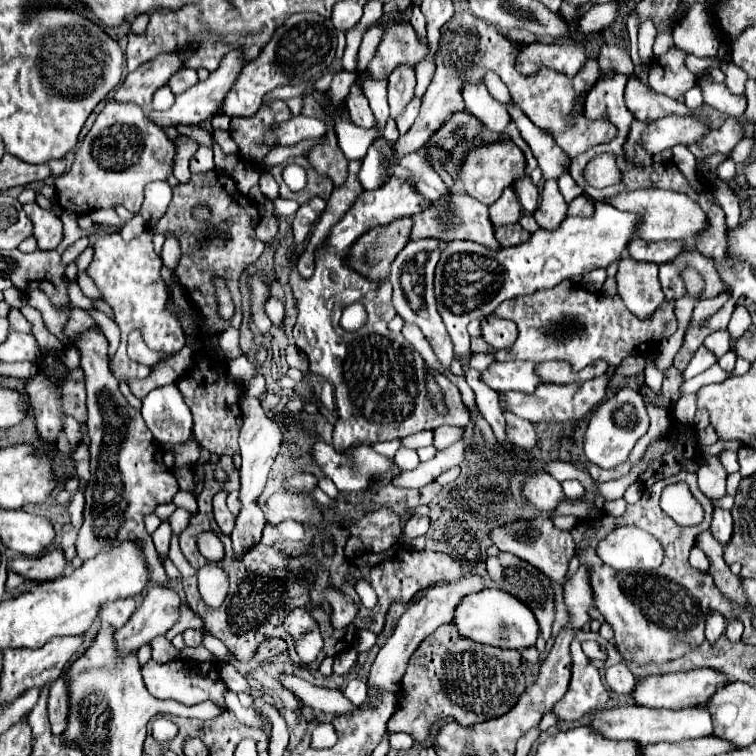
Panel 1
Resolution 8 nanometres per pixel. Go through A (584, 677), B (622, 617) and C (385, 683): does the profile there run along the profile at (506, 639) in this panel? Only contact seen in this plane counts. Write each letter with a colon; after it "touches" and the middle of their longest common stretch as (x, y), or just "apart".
A: apart
B: apart
C: touches (464, 599)

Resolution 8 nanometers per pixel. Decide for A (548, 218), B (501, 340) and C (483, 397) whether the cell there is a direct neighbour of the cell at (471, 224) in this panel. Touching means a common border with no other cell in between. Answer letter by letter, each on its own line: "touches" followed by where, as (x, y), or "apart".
A: apart
B: apart
C: touches (475, 242)

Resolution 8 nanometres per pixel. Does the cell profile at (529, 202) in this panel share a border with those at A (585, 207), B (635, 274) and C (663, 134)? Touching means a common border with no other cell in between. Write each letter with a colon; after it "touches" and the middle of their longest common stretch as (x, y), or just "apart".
A: apart
B: apart
C: apart

